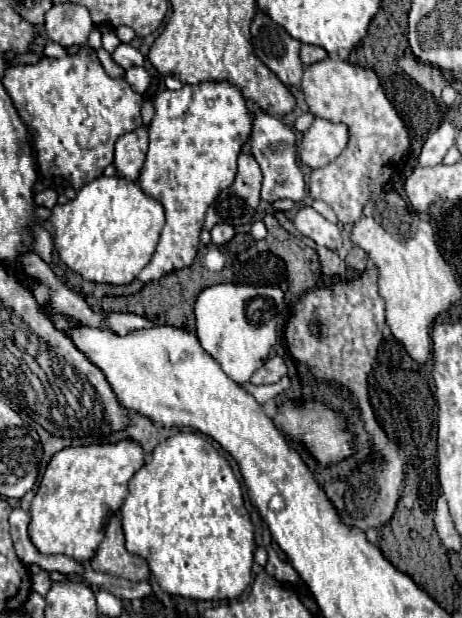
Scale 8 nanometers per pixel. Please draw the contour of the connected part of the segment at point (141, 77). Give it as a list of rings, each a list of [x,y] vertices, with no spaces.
[[[131,67],[131,69],[127,69],[125,79],[133,87],[133,91],[137,91],[139,95],[143,95],[149,89],[149,81],[151,81],[149,73],[143,67]]]

